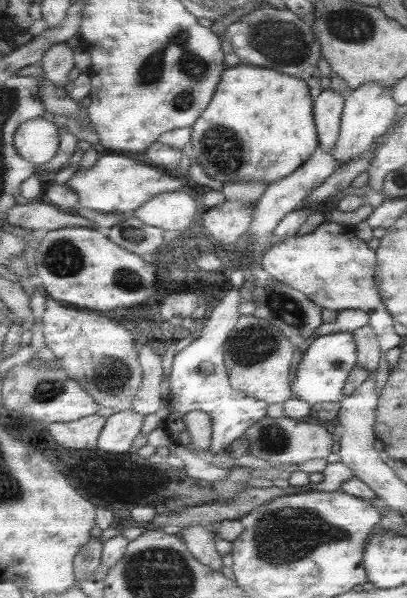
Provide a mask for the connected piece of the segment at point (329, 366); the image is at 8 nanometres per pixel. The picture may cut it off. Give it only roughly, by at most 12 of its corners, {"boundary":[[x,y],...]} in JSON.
{"boundary":[[352,333],[304,348],[291,389],[310,406],[340,402],[356,367]]}

